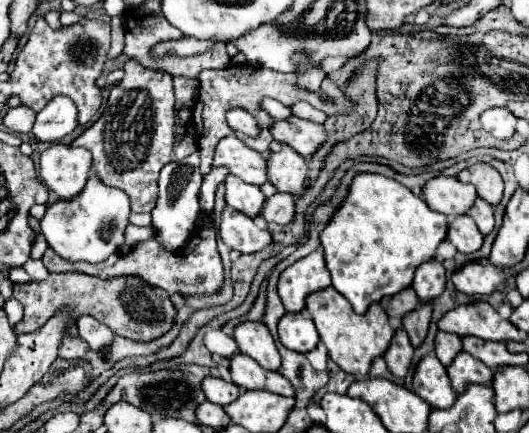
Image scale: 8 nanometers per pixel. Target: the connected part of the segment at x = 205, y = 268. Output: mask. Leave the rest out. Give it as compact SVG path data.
M207 217L203 221L203 227L199 229L199 235L191 235L191 239L187 241L187 245L183 247L183 251L177 253L167 253L161 251L159 243L153 241L143 241L139 243L139 247L135 247L135 251L125 251L125 253L115 253L111 255L111 259L91 265L91 263L67 263L63 261L53 249L47 249L43 255L43 263L51 273L67 273L67 271L77 271L77 273L87 273L99 279L109 279L109 277L117 277L117 275L139 275L143 281L151 283L153 287L159 287L167 293L179 293L183 297L187 295L213 295L217 291L221 291L223 287L223 263L217 251L217 241L215 241L217 233L215 233L215 225L213 219Z

